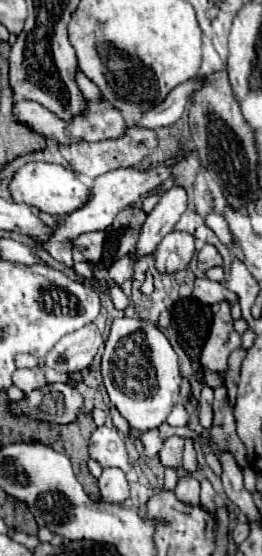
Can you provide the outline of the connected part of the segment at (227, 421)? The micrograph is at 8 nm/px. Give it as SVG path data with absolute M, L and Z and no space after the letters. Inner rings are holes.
M225 386L214 389L213 424L211 427L211 441L214 441L219 447L220 452L232 451L238 465L246 467L246 447L240 441L236 432L235 418L232 408L229 404L227 390Z

